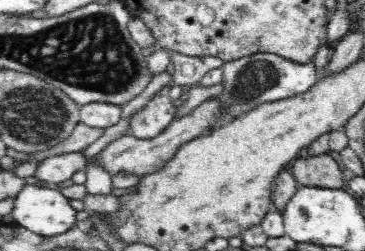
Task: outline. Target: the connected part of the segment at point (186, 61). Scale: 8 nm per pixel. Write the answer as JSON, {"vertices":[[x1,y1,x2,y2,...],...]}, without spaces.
{"vertices":[[171,51,169,56,174,63,172,85,198,86,201,77,213,69,222,68,226,63,219,57,208,55,206,57,192,57]]}

